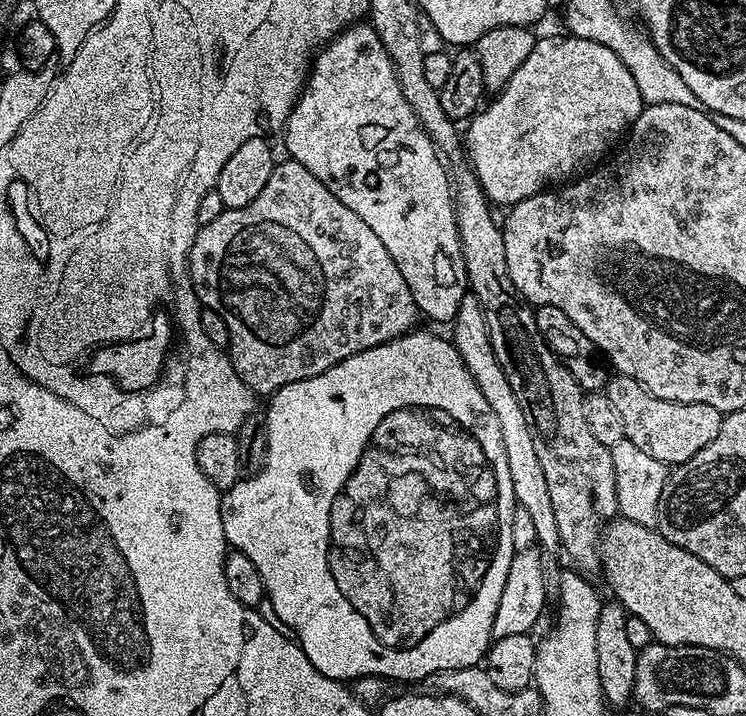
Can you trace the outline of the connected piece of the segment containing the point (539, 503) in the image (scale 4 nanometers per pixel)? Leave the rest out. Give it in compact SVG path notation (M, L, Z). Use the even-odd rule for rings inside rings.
M469 294L462 298L462 306L450 331L452 331L450 339L456 345L466 370L470 370L474 382L478 382L478 390L482 390L482 398L490 402L490 410L494 410L498 418L498 427L502 430L502 446L506 446L510 482L514 482L516 503L519 507L525 508L534 521L536 544L545 553L557 551L560 548L558 521L554 519L554 506L550 506L550 489L546 487L546 478L538 462L538 453L534 450L534 438L530 434L526 417L522 414L522 406L518 406L518 398L514 390L510 390L510 382L506 382L506 374L502 374L498 358L494 358L494 346L490 346L490 330L486 326L486 314L480 308L480 301L475 296Z

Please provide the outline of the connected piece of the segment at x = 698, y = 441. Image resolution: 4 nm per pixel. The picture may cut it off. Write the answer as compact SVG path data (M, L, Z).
M609 375L606 395L622 417L624 438L638 446L638 450L650 454L650 458L658 458L658 462L669 466L684 464L694 458L702 446L710 446L724 421L724 416L714 410L714 406L706 406L702 402L670 402L666 398L658 398L629 376Z

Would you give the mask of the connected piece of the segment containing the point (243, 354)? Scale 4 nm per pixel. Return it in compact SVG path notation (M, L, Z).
M284 158L281 164L279 161L273 167L266 186L262 186L258 198L254 198L250 206L225 208L222 214L218 214L218 218L214 218L214 222L200 225L200 231L196 233L188 251L188 277L192 280L201 305L220 315L222 322L226 322L226 330L230 330L226 351L232 358L234 370L238 370L238 378L242 378L242 382L246 382L246 386L250 386L252 392L264 398L271 397L273 392L277 392L290 382L314 378L330 370L330 366L362 350L388 344L417 327L418 313L414 294L410 294L406 278L402 278L398 266L394 266L394 258L390 258L390 253L386 251L386 246L382 246L378 234L374 234L374 230L370 230L370 226L366 226L366 222L362 222L362 218L358 218L358 214L354 214L350 206L342 206L342 202L338 202L338 198L334 198L334 194L330 194L330 190L326 190L326 186L322 186L322 182L318 182L318 178L310 174L310 170L306 170L306 166L291 158Z

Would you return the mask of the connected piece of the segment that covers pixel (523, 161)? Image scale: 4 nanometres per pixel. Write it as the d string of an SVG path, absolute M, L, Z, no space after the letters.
M571 34L563 35L541 35L536 41L534 50L530 50L529 56L526 57L526 62L522 62L522 66L518 66L518 70L514 70L514 78L510 78L510 82L506 84L504 89L495 93L488 100L486 107L477 112L467 125L467 128L469 128L468 132L466 128L466 156L470 161L470 166L476 171L476 176L480 179L480 185L484 187L484 193L488 195L488 199L493 205L511 206L517 204L520 200L525 200L534 194L545 191L549 186L556 186L561 181L568 182L573 178L585 175L586 170L599 165L609 155L608 147L611 144L617 143L616 145L619 145L625 139L632 123L646 106L642 95L638 92L638 85L634 82L633 75L630 74L630 70L623 64L621 58L614 54L613 50L608 50L604 45L598 45L597 42L586 41Z

